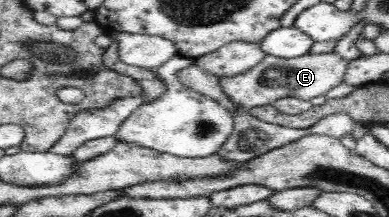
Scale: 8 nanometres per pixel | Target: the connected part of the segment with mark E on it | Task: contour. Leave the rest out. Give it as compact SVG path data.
M338 53L306 54L300 57L279 58L266 55L256 67L248 69L246 73L234 77L220 77L220 86L224 92L234 100L234 104L242 106L246 111L260 105L274 104L283 98L294 97L304 101L321 99L326 93L340 83L344 83L344 73L348 67L348 60Z

